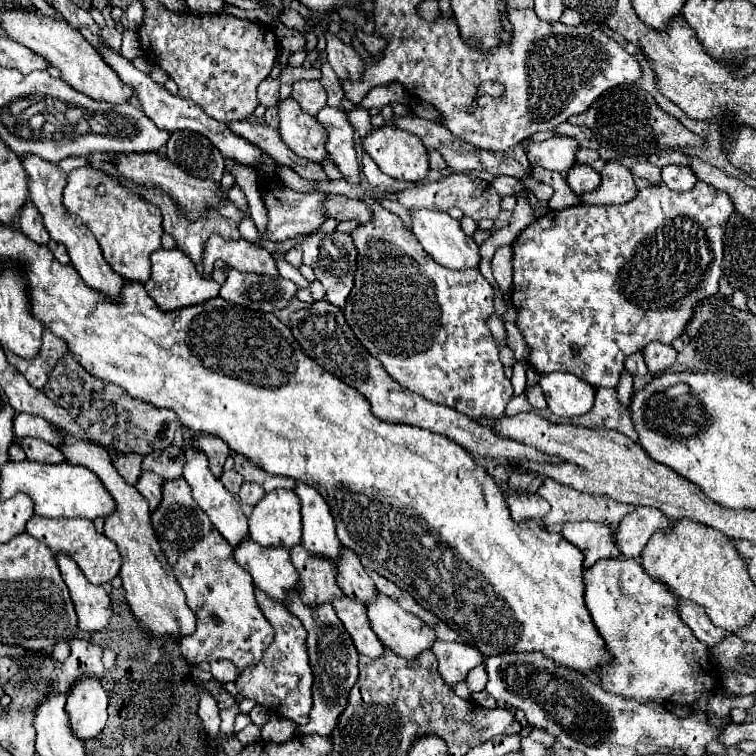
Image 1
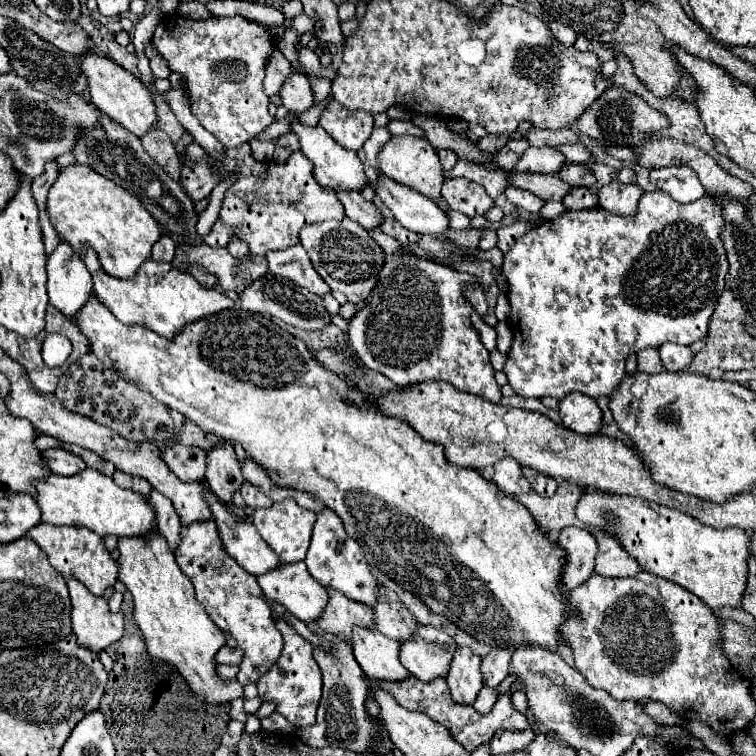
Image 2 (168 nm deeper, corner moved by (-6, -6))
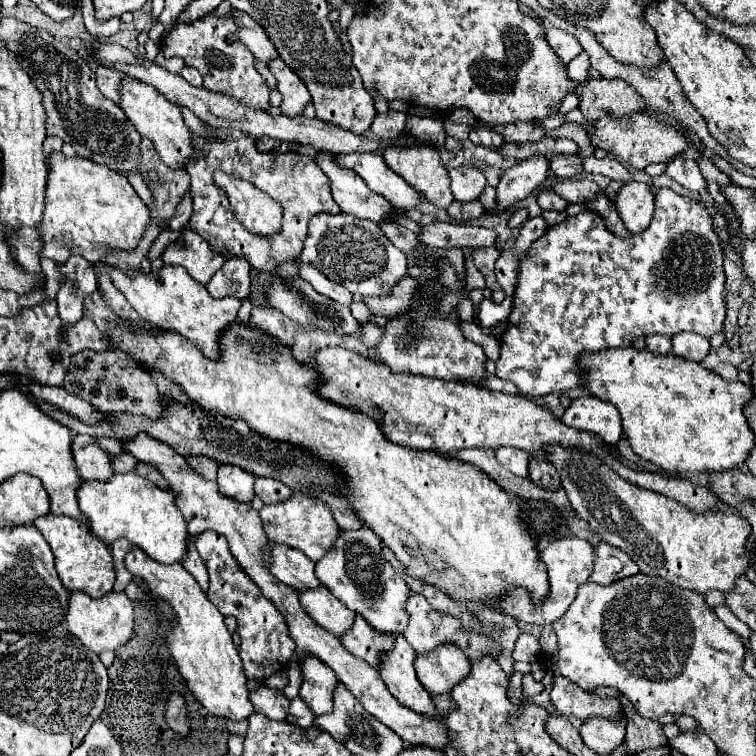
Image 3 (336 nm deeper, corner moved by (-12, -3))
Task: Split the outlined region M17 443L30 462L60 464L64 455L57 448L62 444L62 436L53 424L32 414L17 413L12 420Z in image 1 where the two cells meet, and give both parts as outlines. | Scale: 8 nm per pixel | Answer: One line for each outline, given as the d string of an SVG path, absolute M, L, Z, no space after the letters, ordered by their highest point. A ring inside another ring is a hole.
M17 413L12 420L15 439L26 437L45 440L48 444L58 446L62 444L62 436L53 424L44 420L42 417L36 417L32 414Z
M26 437L16 441L30 462L43 464L60 464L60 462L65 462L64 455L60 452L60 449L53 444L48 444L45 440Z

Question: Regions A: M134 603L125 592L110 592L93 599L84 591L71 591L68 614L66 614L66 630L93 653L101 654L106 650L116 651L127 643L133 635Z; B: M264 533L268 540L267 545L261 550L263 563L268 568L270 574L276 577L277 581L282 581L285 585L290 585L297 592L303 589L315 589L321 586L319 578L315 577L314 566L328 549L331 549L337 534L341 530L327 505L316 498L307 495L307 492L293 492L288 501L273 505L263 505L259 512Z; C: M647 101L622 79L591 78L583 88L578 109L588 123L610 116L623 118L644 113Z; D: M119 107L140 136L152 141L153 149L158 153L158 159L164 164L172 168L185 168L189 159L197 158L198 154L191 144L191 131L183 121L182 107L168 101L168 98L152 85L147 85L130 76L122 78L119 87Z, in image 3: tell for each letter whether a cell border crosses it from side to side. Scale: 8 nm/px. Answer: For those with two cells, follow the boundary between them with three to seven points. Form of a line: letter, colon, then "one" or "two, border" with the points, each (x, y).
A: one
B: two, border (269, 540), (282, 542), (298, 548), (314, 562)
C: one
D: one

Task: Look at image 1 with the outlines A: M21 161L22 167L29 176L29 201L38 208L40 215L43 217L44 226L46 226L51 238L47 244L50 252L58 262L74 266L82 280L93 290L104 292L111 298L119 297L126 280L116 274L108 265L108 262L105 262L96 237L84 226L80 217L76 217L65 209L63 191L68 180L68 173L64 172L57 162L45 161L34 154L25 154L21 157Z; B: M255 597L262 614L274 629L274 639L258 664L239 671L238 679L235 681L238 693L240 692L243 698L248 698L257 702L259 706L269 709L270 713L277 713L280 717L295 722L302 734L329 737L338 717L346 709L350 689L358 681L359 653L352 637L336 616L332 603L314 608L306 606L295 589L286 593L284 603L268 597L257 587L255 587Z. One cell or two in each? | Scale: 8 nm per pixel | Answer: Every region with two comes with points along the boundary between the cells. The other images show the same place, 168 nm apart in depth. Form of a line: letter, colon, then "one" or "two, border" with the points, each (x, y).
A: two, border (51, 239), (59, 241), (65, 247), (71, 263)
B: two, border (284, 602), (305, 630), (306, 653), (313, 678), (312, 705), (308, 721), (300, 730)

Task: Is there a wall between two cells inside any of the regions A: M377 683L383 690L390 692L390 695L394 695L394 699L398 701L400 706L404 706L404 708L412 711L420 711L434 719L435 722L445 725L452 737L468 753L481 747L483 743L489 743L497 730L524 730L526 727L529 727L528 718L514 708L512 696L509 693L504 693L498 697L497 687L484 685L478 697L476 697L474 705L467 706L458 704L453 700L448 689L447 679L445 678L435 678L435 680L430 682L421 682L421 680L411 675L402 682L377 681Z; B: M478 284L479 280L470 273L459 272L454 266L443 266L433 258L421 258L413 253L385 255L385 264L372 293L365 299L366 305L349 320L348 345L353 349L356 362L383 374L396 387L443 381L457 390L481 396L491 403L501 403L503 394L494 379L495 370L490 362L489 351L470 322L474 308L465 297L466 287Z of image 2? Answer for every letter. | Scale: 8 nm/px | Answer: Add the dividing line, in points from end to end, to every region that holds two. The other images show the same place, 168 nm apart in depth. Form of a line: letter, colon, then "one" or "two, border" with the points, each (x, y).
A: two, border (499, 697), (491, 710), (484, 714), (477, 711), (473, 706)
B: one

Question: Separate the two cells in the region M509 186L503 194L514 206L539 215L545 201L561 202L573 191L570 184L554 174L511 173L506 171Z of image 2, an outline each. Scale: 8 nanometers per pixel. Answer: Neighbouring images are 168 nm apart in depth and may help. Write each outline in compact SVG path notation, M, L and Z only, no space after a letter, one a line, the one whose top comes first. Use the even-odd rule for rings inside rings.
M506 171L506 175L509 185L532 192L532 194L545 201L563 203L564 197L573 191L573 187L560 179L557 173L530 174Z
M507 186L503 194L506 195L507 200L510 201L511 204L527 210L535 216L539 215L540 209L542 209L545 204L545 200L539 198L539 196L535 196L532 192L528 192L517 186Z

